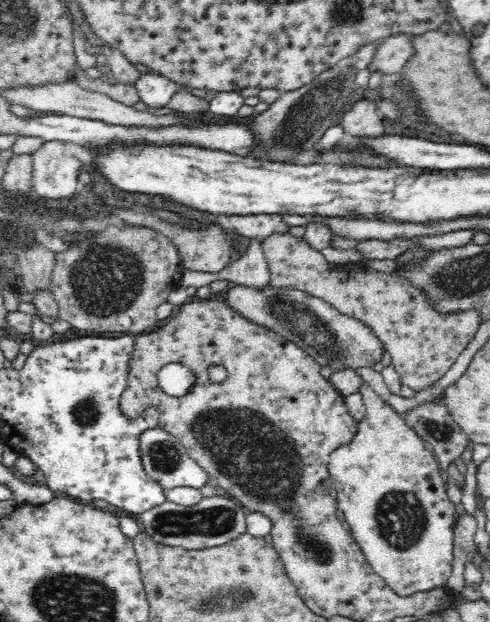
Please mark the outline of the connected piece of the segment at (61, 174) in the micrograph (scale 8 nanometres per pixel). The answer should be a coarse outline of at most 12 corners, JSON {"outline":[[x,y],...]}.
{"outline":[[59,140],[32,154],[33,191],[41,199],[77,193],[81,161]]}

